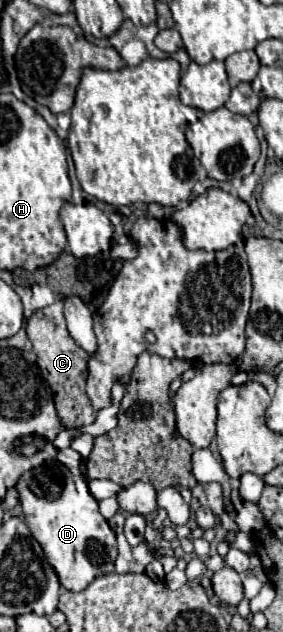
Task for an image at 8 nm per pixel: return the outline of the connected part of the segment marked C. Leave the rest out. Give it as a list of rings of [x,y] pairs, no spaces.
[[[61,299],[31,315],[31,319],[27,321],[27,337],[33,343],[33,353],[37,355],[37,365],[41,369],[41,375],[45,377],[45,381],[53,391],[55,407],[63,427],[81,429],[83,425],[93,423],[97,417],[97,411],[91,409],[91,401],[87,401],[87,395],[85,395],[89,353],[83,351],[79,345],[75,345],[75,341],[67,333]]]

